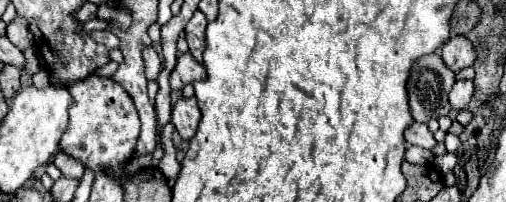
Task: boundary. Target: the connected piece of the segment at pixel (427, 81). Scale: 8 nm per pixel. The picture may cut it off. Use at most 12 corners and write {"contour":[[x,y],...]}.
{"contour":[[418,58],[406,82],[416,122],[448,116],[454,72]]}

